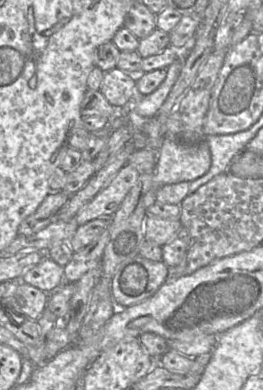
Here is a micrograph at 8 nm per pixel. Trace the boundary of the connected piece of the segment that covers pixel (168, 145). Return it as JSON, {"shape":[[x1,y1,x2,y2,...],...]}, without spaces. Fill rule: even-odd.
{"shape":[[163,138,157,146,157,163,153,182,144,198,145,208,156,202,160,187,179,182,192,182,203,176,211,166,211,154,206,139,197,144,184,144]]}

